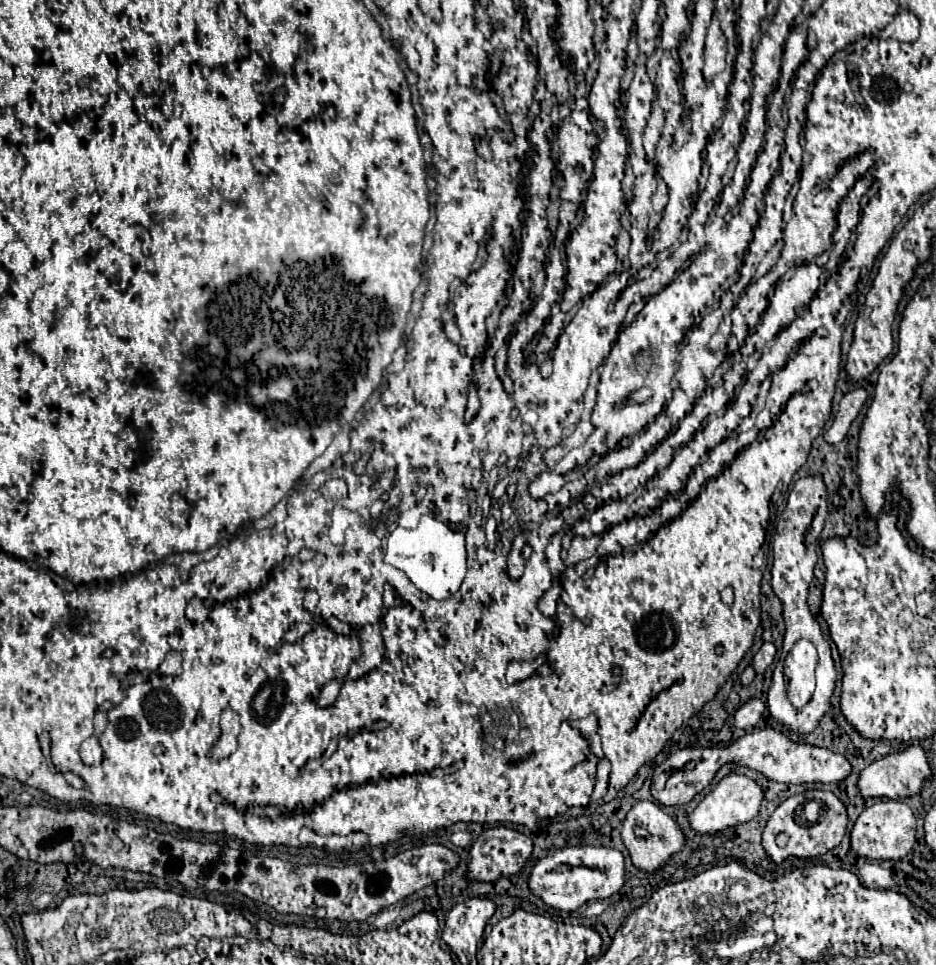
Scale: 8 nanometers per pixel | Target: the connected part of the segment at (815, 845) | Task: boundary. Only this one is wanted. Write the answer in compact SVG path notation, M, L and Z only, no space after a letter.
M804 791L788 797L770 815L762 833L762 845L774 863L782 863L786 857L816 857L828 853L844 839L848 815L844 803L832 791Z

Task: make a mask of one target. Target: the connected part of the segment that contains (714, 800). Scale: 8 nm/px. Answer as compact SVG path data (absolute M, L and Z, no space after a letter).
M730 773L688 815L690 829L698 831L698 833L716 833L716 831L724 831L728 827L736 827L740 823L748 823L758 817L762 799L764 799L764 789L754 779L750 779L746 775Z

